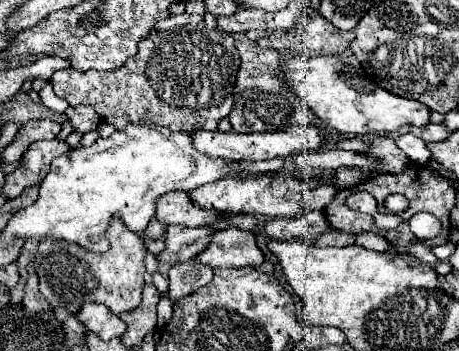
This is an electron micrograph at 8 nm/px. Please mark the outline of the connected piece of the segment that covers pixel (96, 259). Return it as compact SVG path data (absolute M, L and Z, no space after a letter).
M111 218L109 230L105 232L109 240L109 250L103 254L93 254L81 250L81 246L71 242L61 242L45 238L39 242L33 254L33 266L39 276L39 288L53 308L63 308L67 312L77 312L85 302L107 304L115 314L133 310L141 304L141 288L145 274L145 244L131 232L121 218Z

